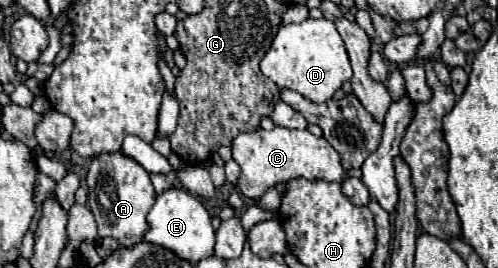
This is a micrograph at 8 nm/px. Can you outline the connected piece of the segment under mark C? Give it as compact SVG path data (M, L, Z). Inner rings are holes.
M275 126L269 132L259 128L255 132L239 134L233 142L233 160L241 166L237 186L241 194L251 200L259 200L277 182L287 182L293 178L329 180L329 182L345 180L341 156L325 138L317 138L309 130L289 130Z

